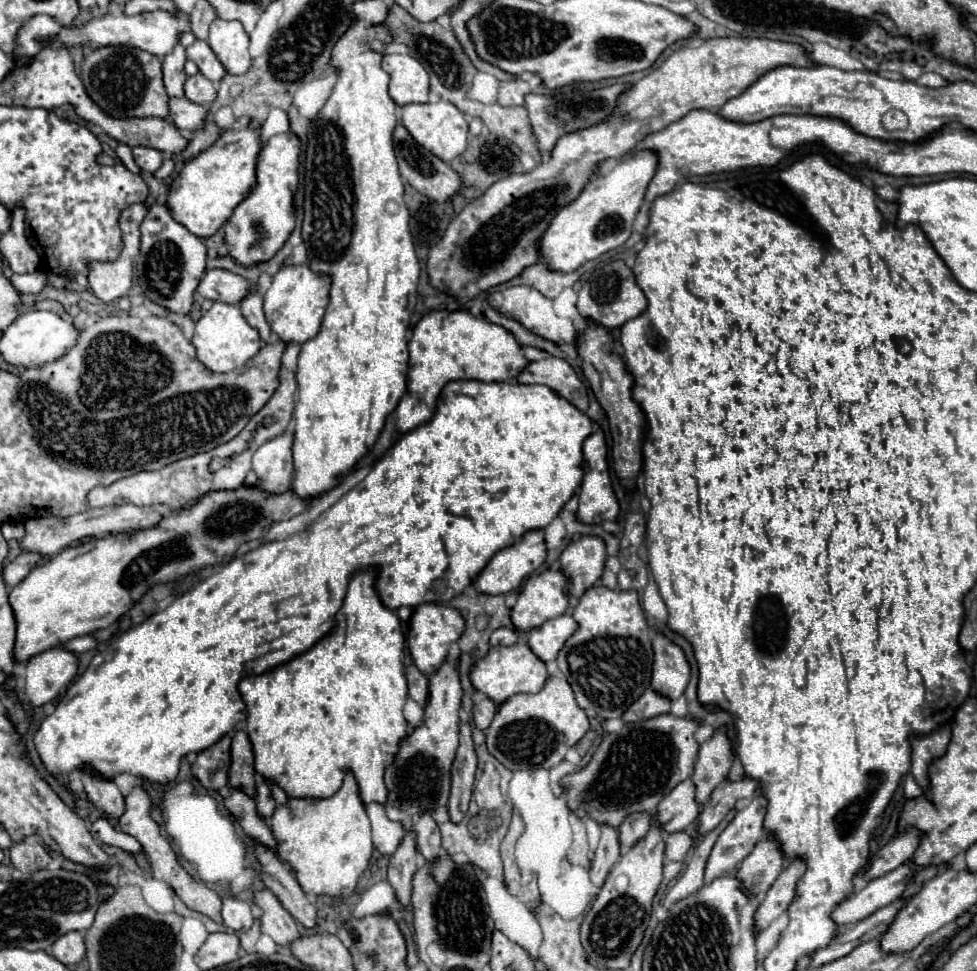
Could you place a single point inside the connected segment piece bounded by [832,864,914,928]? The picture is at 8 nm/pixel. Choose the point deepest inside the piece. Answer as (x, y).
(880, 892)

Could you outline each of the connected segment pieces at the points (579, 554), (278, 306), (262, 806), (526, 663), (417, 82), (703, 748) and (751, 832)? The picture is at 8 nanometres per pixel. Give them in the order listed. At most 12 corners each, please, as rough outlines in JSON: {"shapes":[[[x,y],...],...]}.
{"shapes":[[[582,536],[560,554],[572,597],[594,586],[606,562],[604,540]],[[286,264],[264,294],[270,328],[286,344],[320,330],[330,276]],[[266,782],[258,784],[256,808],[272,816],[276,802]],[[526,642],[490,648],[470,668],[496,704],[540,692],[546,664]],[[386,54],[398,106],[428,102],[428,72],[408,54]],[[720,728],[700,744],[692,772],[696,802],[706,804],[732,768],[732,744]],[[756,796],[718,836],[704,884],[734,874],[764,838],[766,798]]]}

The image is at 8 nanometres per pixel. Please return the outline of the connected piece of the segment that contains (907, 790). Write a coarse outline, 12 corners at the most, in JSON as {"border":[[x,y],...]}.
{"border":[[912,774],[904,780],[904,796],[918,798],[924,790],[916,784]]}

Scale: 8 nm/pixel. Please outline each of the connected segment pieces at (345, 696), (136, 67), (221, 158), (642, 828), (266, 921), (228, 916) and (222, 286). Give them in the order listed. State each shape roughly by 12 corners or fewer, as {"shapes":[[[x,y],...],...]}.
{"shapes":[[[350,580],[308,652],[240,680],[256,772],[364,804],[408,734],[404,634]],[[86,54],[88,96],[114,118],[168,118],[160,58]],[[260,126],[222,130],[168,194],[176,222],[216,234],[256,184]],[[646,814],[628,816],[618,828],[620,846],[634,846],[646,836],[652,820]],[[270,890],[254,894],[262,908],[262,934],[290,948],[298,922]],[[228,896],[224,924],[236,932],[252,926],[250,904]],[[222,268],[206,270],[196,292],[238,304],[254,286]]]}

